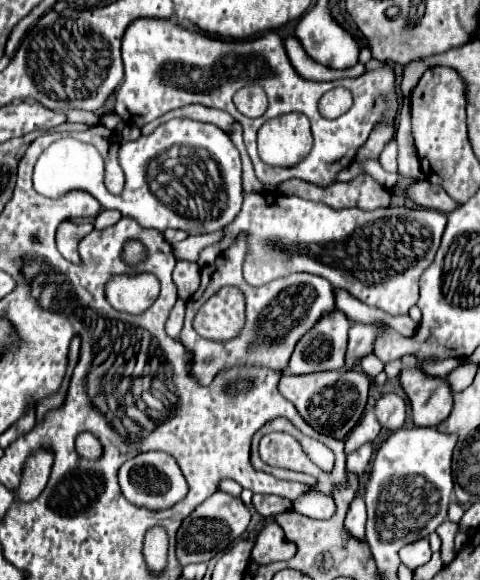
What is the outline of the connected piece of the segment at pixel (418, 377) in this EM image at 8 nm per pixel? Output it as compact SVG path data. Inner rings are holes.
M402 367L400 387L410 397L412 421L420 427L440 425L452 411L452 387L446 379L424 373L416 367Z

